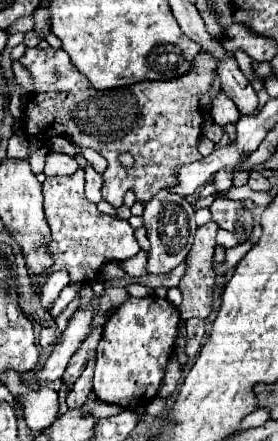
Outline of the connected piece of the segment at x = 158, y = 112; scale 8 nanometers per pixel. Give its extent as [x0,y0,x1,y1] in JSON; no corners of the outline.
[20,48,216,206]

